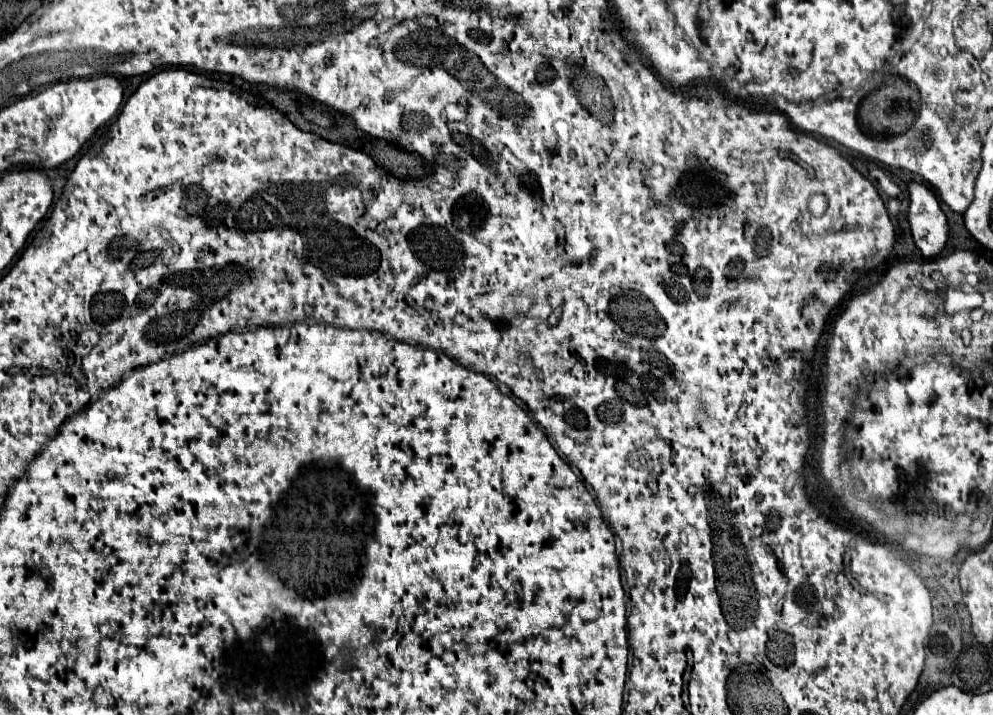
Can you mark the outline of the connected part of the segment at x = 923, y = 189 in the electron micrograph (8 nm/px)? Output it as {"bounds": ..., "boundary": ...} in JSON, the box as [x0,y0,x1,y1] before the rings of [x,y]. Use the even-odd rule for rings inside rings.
{"bounds":[907,184,949,260],"boundary":[[[909,184],[907,222],[921,256],[925,260],[939,256],[948,242],[949,226],[935,194],[925,184]]]}

